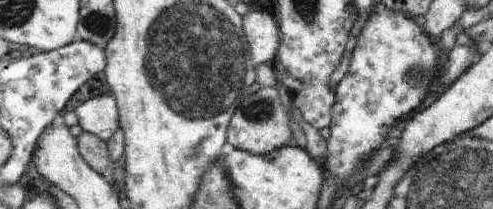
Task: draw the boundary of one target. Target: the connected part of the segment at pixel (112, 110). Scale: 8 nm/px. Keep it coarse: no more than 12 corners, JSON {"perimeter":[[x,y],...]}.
{"perimeter":[[112,93],[74,113],[84,132],[105,142],[120,128]]}

